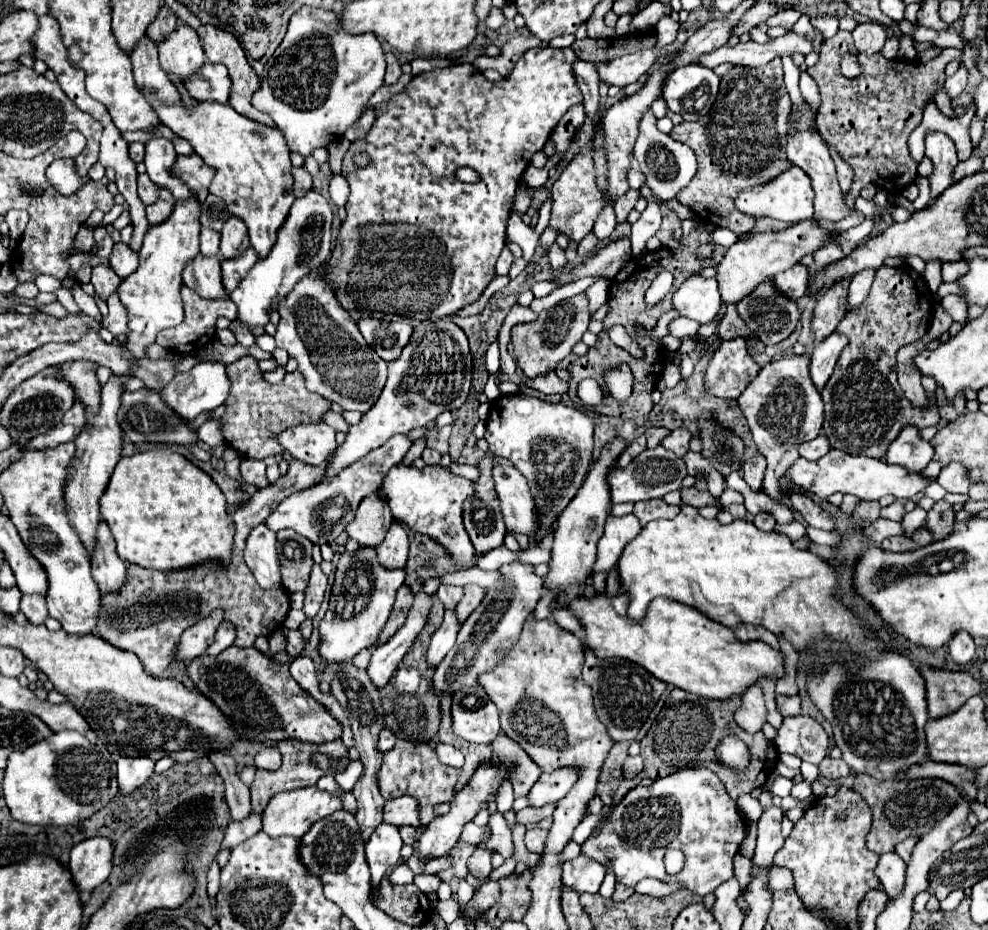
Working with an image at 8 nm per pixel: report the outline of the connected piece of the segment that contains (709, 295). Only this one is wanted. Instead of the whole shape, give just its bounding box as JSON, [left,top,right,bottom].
[672,276,720,324]

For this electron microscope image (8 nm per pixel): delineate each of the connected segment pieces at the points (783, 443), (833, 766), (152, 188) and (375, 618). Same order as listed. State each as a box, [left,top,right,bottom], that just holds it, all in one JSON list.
[[738,354,824,502],[820,756,850,780],[138,174,160,204],[318,548,404,668]]

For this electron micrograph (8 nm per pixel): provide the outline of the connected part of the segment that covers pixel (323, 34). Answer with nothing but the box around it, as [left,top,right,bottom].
[252,8,386,156]

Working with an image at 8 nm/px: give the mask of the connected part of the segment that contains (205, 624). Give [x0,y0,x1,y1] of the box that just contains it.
[178,608,224,660]

